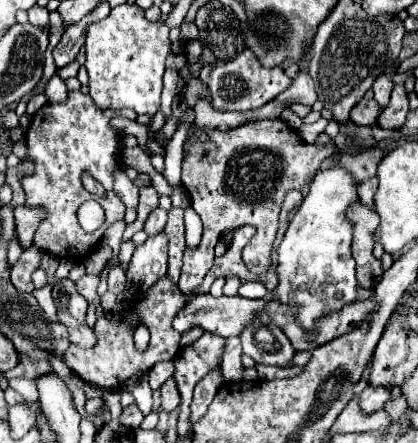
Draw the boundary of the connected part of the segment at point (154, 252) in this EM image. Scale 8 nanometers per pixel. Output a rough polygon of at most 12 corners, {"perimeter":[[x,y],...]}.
{"perimeter":[[167,236],[137,246],[127,284],[151,288],[167,272]]}

